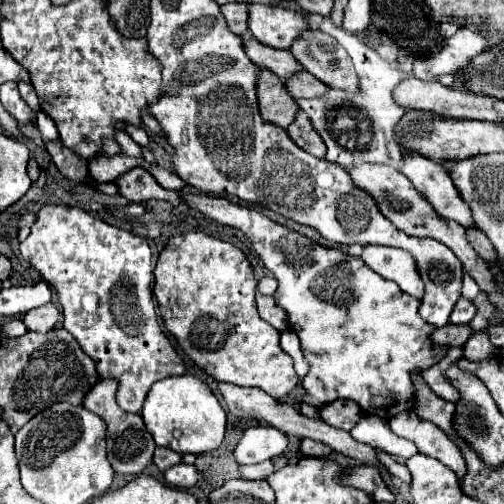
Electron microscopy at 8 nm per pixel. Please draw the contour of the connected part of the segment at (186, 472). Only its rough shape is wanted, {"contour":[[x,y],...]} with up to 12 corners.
{"contour":[[175,464],[163,472],[171,488],[195,486],[195,466]]}

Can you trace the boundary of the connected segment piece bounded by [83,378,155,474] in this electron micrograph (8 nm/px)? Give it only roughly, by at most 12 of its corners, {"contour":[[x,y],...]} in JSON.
{"contour":[[99,378],[83,406],[107,424],[107,458],[141,474],[155,442],[141,414],[115,402],[119,382]]}

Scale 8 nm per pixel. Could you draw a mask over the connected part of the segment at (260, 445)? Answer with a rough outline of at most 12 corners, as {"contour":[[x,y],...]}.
{"contour":[[251,426],[235,448],[239,464],[285,452],[289,438],[275,426]]}

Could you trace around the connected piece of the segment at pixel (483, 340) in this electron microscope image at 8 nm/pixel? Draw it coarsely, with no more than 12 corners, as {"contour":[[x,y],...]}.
{"contour":[[486,331],[475,332],[463,356],[477,362],[498,356]]}

